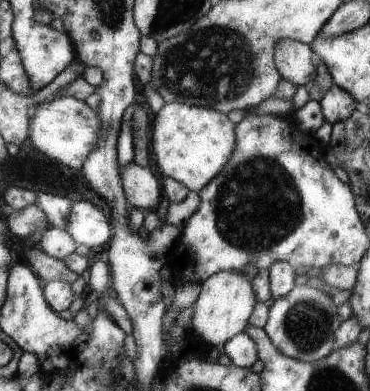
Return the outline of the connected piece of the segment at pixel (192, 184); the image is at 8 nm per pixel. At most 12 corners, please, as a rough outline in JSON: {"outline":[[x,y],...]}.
{"outline":[[173,101],[154,115],[153,167],[198,193],[229,161],[236,125]]}

